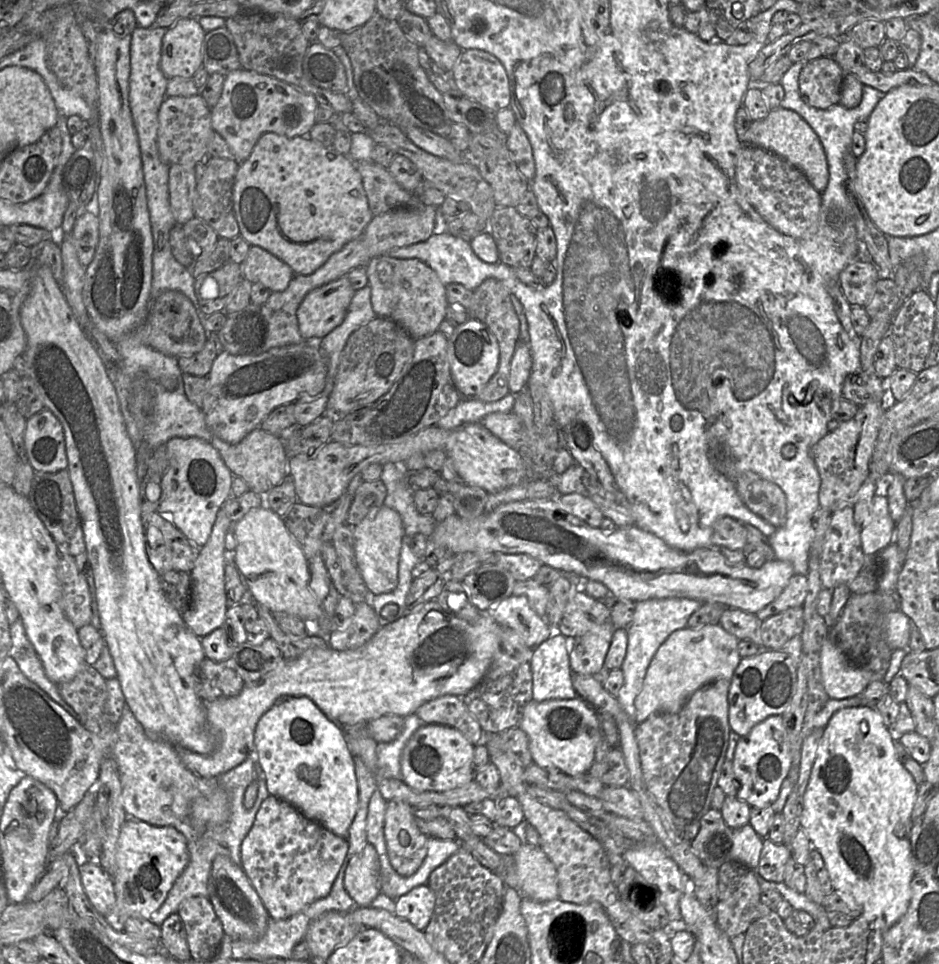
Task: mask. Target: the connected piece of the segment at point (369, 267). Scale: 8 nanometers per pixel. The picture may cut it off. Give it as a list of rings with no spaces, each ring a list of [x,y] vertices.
[[[387,254],[370,259],[365,266],[368,284],[371,287],[371,303],[376,316],[388,318],[404,328],[414,339],[420,339],[438,331],[441,322],[446,319],[448,301],[446,285],[441,282],[437,273],[419,259],[393,258]]]

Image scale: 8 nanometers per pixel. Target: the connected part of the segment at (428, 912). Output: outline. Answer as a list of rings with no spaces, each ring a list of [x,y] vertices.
[[[427,884],[418,885],[395,900],[395,914],[424,931],[434,912],[435,903],[433,890]]]

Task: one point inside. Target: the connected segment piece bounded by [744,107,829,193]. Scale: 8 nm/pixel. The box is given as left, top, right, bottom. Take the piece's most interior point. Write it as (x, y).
(785, 133)

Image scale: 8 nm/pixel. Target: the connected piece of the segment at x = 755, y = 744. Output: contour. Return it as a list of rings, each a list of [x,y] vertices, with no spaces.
[[[772,715],[760,722],[750,733],[740,738],[733,759],[733,769],[739,784],[737,798],[751,807],[772,806],[781,790],[783,781],[792,767],[789,737],[783,715]]]

